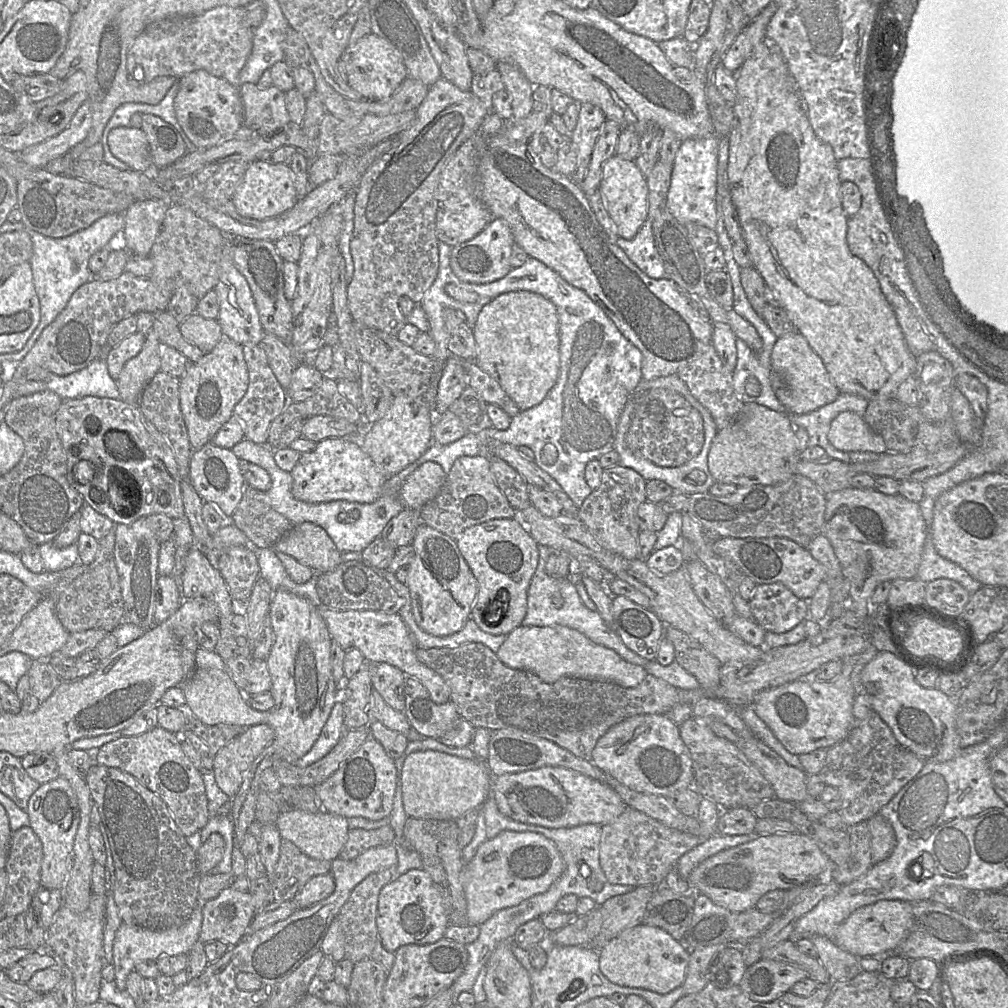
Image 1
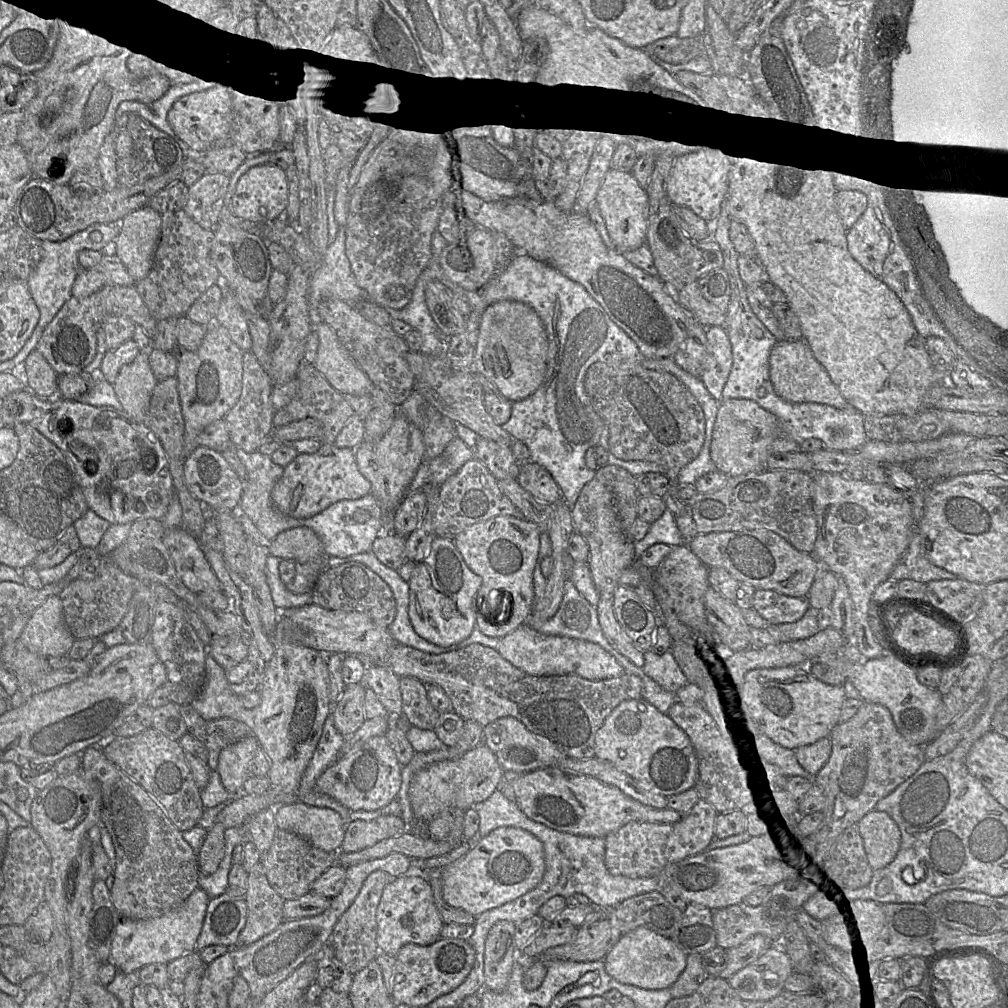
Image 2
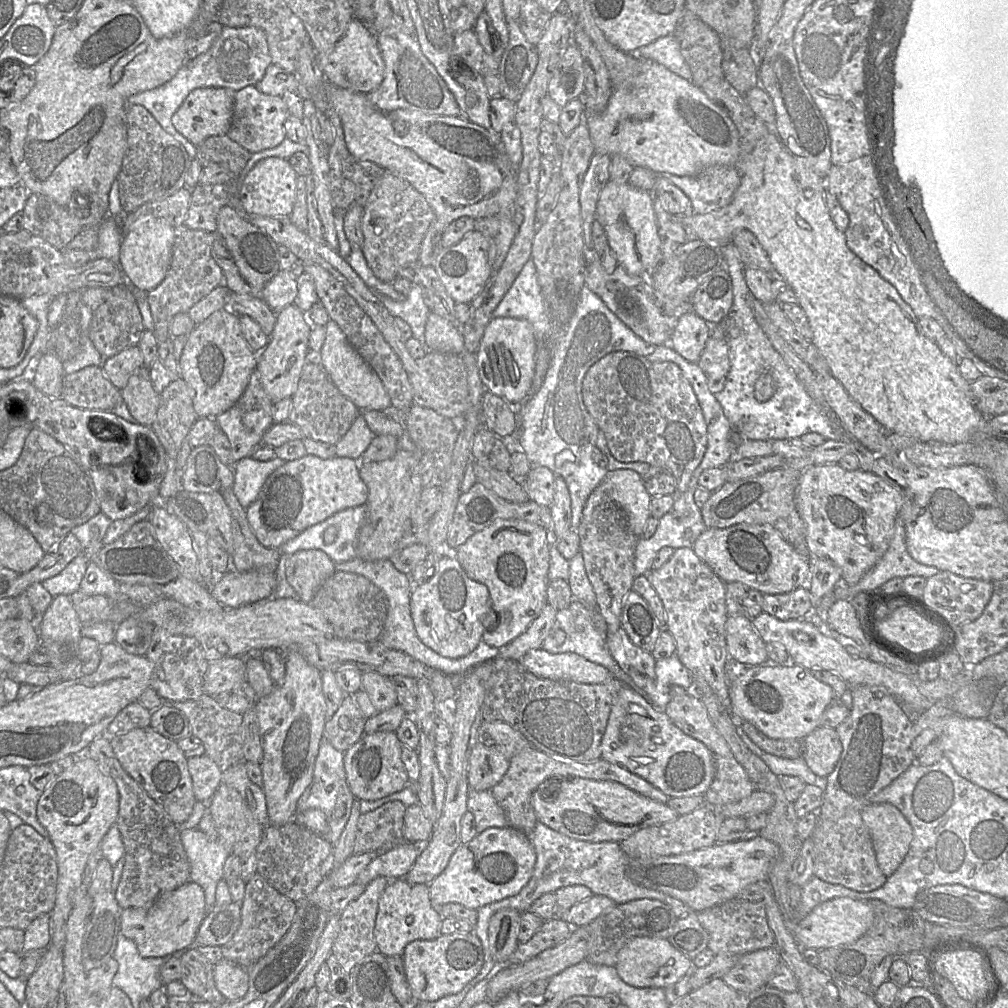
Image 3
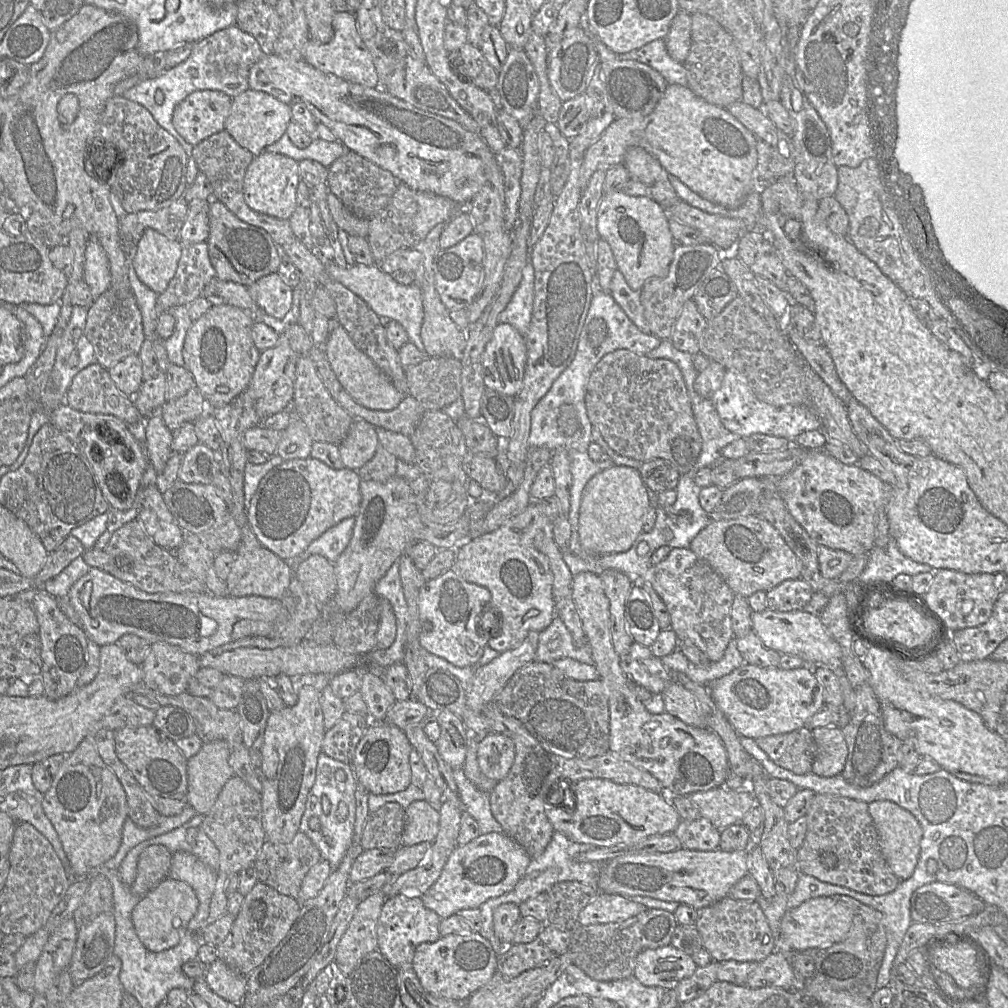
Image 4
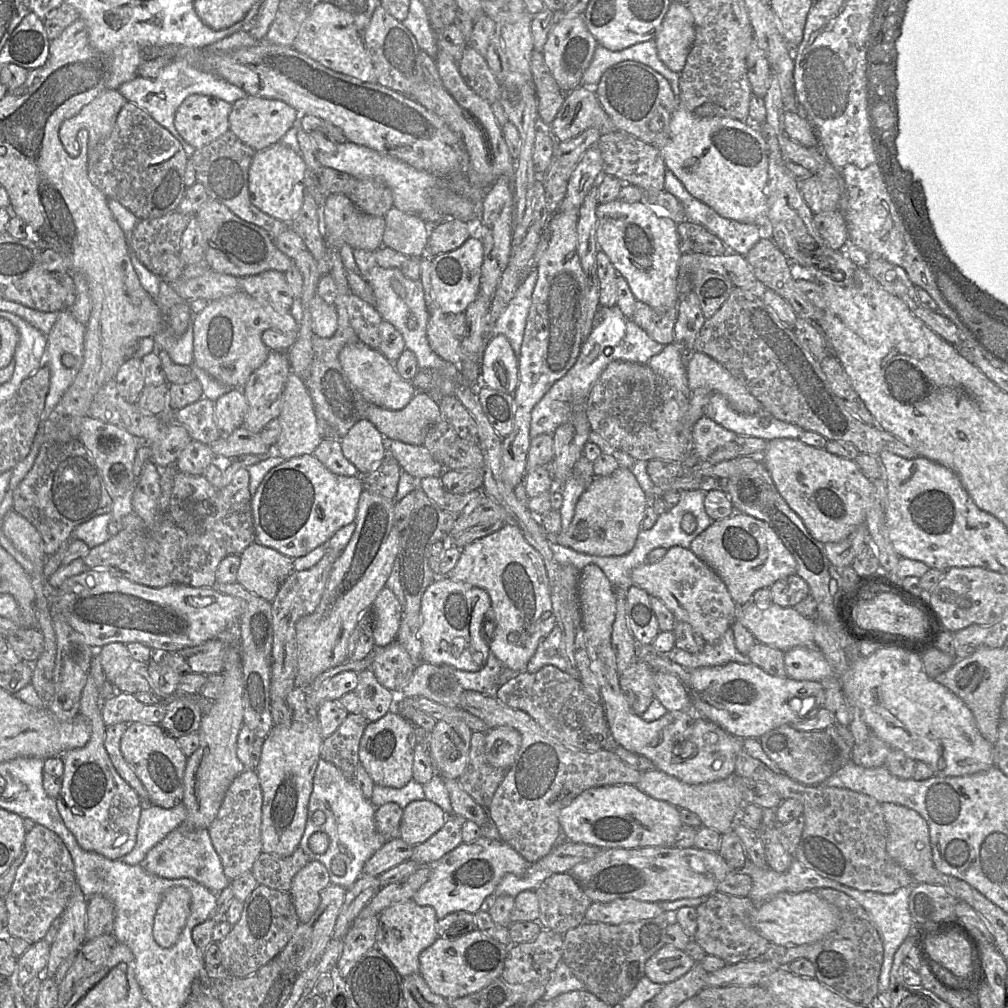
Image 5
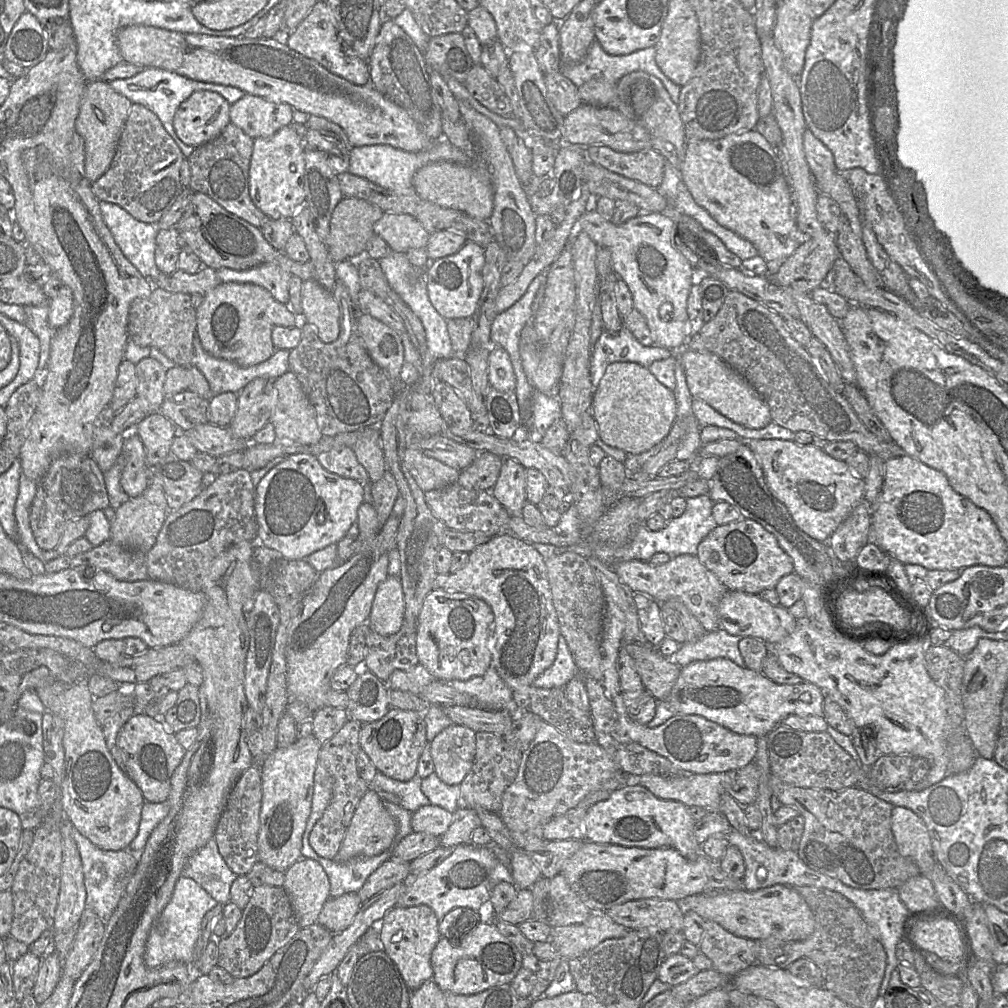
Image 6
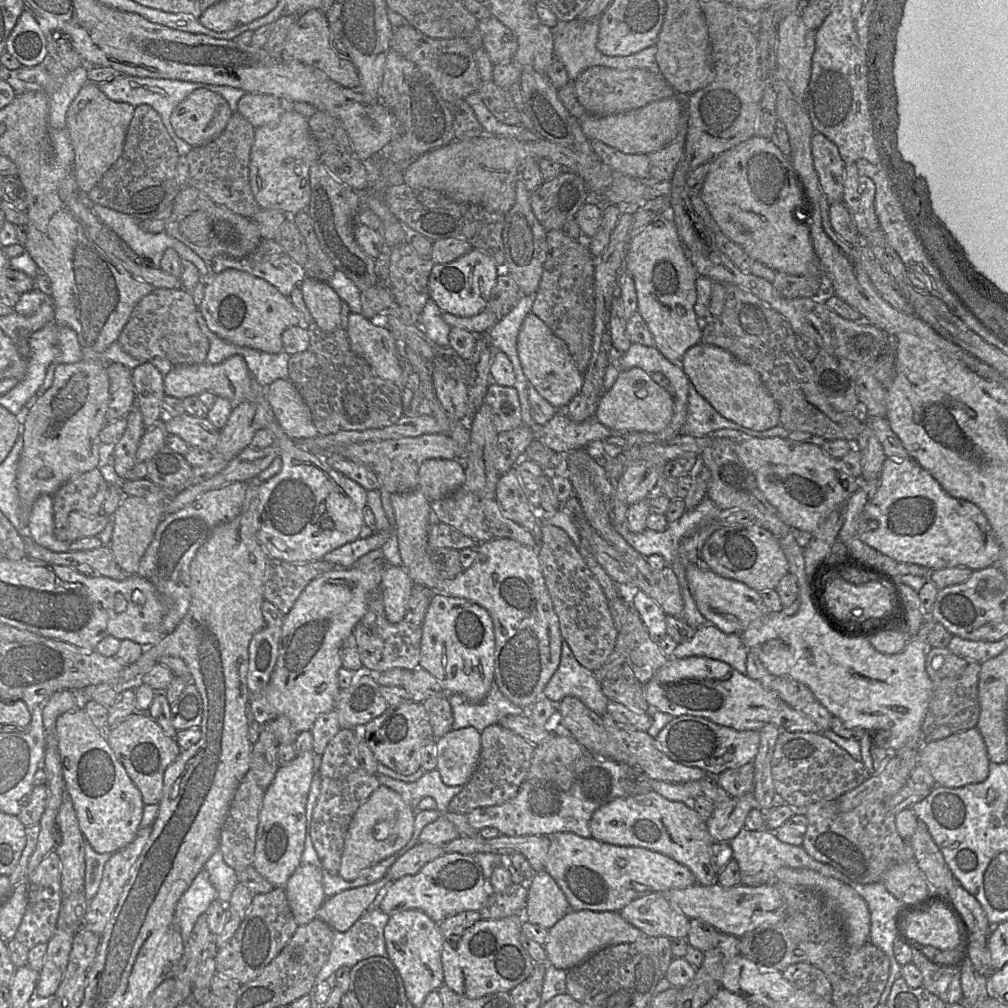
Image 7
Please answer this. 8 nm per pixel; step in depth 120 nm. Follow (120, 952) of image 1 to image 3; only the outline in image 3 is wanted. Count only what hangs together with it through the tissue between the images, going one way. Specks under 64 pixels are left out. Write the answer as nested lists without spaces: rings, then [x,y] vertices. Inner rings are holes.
[[[190,881],[162,894],[149,907],[123,909],[120,933],[136,944],[142,957],[163,957],[195,946],[196,933],[206,914],[204,891]]]

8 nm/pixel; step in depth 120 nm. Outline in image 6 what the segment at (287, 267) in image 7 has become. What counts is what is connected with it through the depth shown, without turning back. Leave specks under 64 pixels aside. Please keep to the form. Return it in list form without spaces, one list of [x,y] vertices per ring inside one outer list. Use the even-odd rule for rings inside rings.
[[[264,263],[244,270],[220,268],[216,271],[220,282],[259,285],[267,289],[278,302],[289,305],[289,280],[293,274],[276,263]]]

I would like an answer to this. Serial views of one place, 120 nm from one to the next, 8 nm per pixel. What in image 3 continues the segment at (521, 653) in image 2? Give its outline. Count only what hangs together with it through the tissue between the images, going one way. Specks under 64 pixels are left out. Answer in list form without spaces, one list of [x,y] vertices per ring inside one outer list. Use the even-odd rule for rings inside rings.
[[[538,648],[530,650],[519,662],[540,678],[567,680],[582,684],[600,684],[613,678],[604,666],[572,652],[551,654]]]

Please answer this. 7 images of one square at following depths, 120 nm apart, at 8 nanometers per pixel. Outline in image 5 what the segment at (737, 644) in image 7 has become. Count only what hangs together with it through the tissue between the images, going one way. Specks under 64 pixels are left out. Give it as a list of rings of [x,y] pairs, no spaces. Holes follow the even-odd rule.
[[[728,629],[714,644],[705,644],[704,649],[698,653],[689,653],[674,647],[668,657],[688,671],[700,667],[722,666],[729,662],[752,664],[747,655],[740,653],[735,646],[732,629]]]

